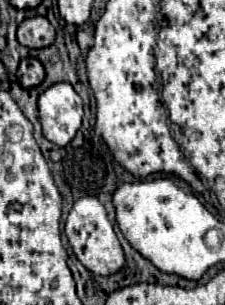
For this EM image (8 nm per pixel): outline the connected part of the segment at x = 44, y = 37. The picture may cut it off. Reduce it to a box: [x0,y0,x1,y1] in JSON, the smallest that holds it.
[18,16,54,48]

